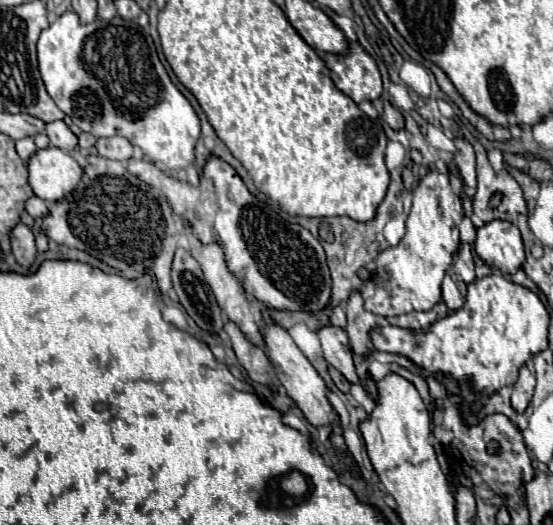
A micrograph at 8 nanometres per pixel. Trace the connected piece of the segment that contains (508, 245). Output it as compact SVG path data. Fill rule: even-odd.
M490 221L482 225L476 231L474 251L486 265L506 275L514 275L526 261L520 231L508 221Z

